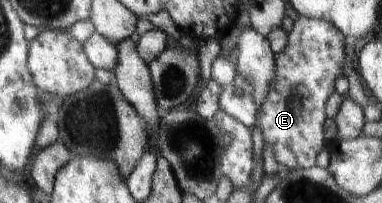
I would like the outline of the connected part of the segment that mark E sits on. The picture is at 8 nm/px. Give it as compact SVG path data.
M300 16L294 21L293 28L287 35L286 49L276 56L277 80L274 89L268 94L262 106L263 139L272 144L275 159L283 171L308 169L316 166L316 157L324 145L324 106L328 96L335 90L335 81L343 75L345 60L344 35L329 21Z

